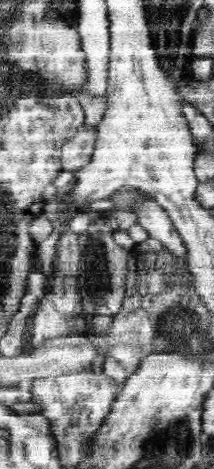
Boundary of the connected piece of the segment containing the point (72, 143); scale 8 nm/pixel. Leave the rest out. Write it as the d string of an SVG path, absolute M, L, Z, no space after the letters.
M83 123L75 129L73 137L65 138L61 143L61 163L63 170L76 171L90 163L93 156L97 138L98 125Z

